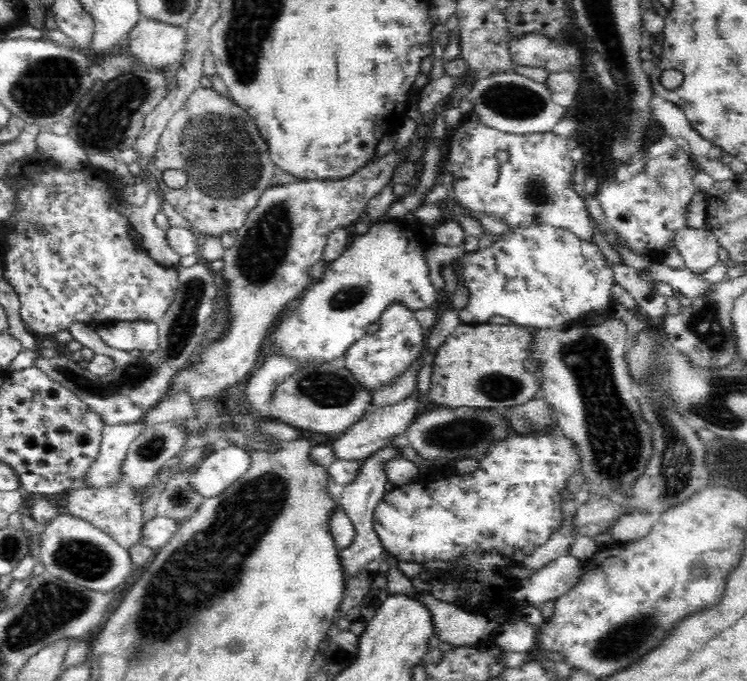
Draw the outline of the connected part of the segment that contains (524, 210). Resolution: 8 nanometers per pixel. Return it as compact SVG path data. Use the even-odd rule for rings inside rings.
M466 114L462 124L449 138L447 161L440 178L454 178L454 196L459 206L472 212L486 212L488 216L498 216L510 226L530 226L547 224L556 232L562 228L575 234L580 240L594 242L594 222L586 203L573 188L574 170L579 163L568 158L568 152L578 147L574 138L560 137L554 132L517 135L500 132L482 122L478 114Z

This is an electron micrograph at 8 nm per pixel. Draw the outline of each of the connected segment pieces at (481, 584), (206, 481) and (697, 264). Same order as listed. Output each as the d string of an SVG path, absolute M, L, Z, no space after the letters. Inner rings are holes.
M554 420L549 433L522 435L514 432L508 434L506 440L494 442L489 448L482 460L479 460L477 470L470 474L458 475L453 465L437 466L434 480L418 479L410 484L394 486L375 508L373 527L385 553L394 556L396 561L420 565L432 561L456 562L456 567L450 566L448 569L449 577L444 581L459 586L459 590L464 593L466 598L457 602L457 606L462 606L471 613L503 610L512 619L514 605L511 594L519 582L508 577L504 570L520 566L532 552L548 543L549 538L563 526L565 516L562 510L562 492L566 490L566 482L580 468L582 455L578 454L578 448L572 439L562 433Z
M232 444L207 456L189 476L189 484L204 498L212 498L241 479L250 465L250 453Z
M682 227L675 232L673 244L684 259L686 269L694 274L712 268L718 262L718 239L705 228Z

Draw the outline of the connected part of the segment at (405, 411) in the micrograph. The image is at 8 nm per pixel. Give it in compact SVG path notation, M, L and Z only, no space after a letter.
M415 392L400 402L366 411L362 420L354 423L331 444L336 458L340 460L356 460L360 463L372 456L377 450L392 445L398 439L403 439L407 428L418 417L419 404L418 394Z

